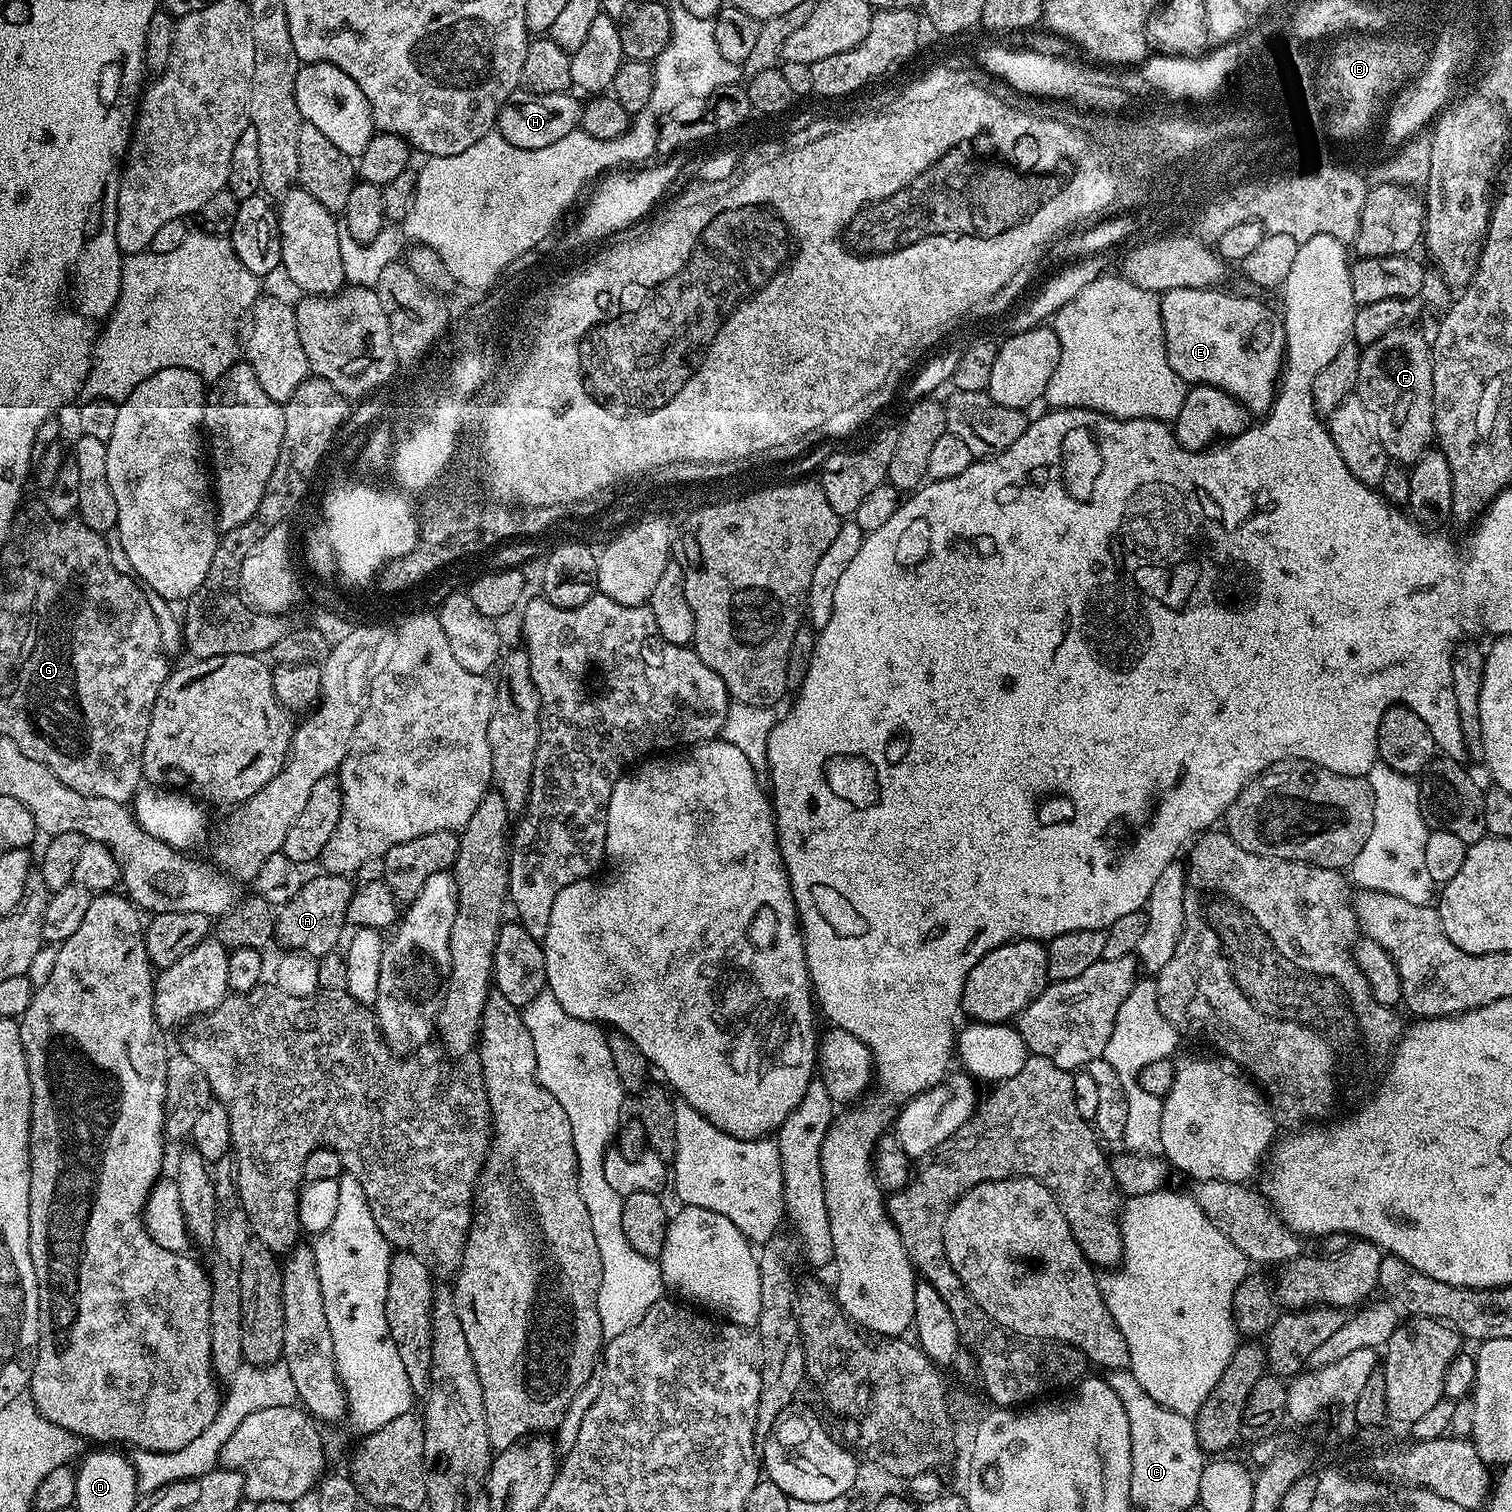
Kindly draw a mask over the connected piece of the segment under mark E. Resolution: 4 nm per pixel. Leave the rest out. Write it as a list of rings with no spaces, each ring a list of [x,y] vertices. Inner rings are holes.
[[[1179,288],[1178,290],[1170,290],[1169,292],[1163,293],[1160,296],[1160,313],[1162,314],[1162,326],[1164,327],[1164,337],[1166,338],[1166,354],[1170,358],[1170,366],[1174,366],[1174,374],[1178,374],[1178,378],[1182,378],[1185,384],[1189,386],[1195,386],[1197,384],[1205,384],[1206,386],[1214,386],[1218,390],[1222,390],[1226,394],[1230,394],[1236,401],[1242,406],[1246,406],[1246,410],[1252,413],[1253,417],[1260,418],[1265,414],[1272,411],[1272,403],[1278,398],[1278,385],[1280,382],[1281,375],[1284,370],[1286,363],[1286,353],[1288,351],[1288,343],[1286,342],[1286,334],[1284,333],[1284,321],[1278,315],[1277,309],[1276,312],[1272,308],[1267,308],[1260,300],[1255,300],[1252,296],[1231,296],[1228,292],[1220,292],[1224,290],[1217,290],[1216,288]]]

